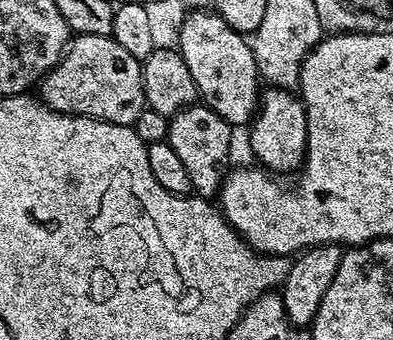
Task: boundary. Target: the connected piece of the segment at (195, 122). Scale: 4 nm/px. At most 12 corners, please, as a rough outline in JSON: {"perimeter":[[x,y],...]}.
{"perimeter":[[208,105],[176,113],[167,142],[192,190],[223,183],[232,126]]}

